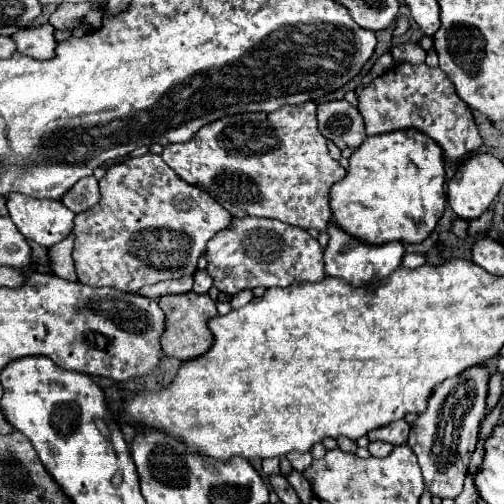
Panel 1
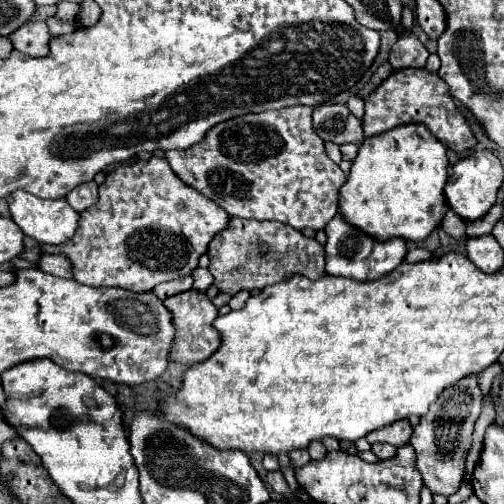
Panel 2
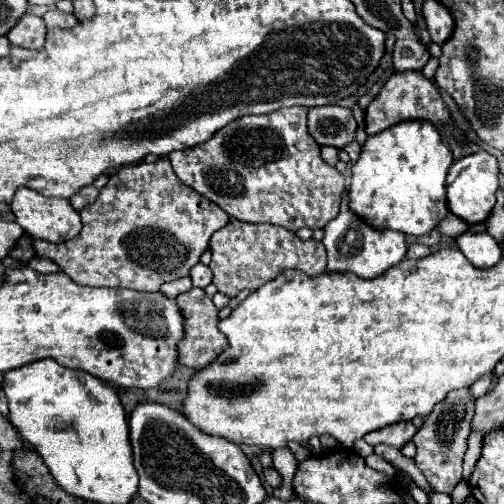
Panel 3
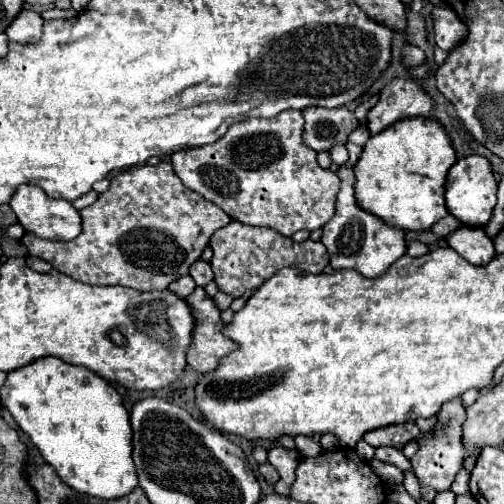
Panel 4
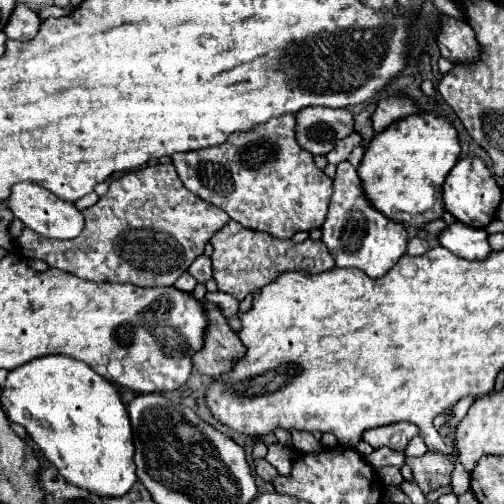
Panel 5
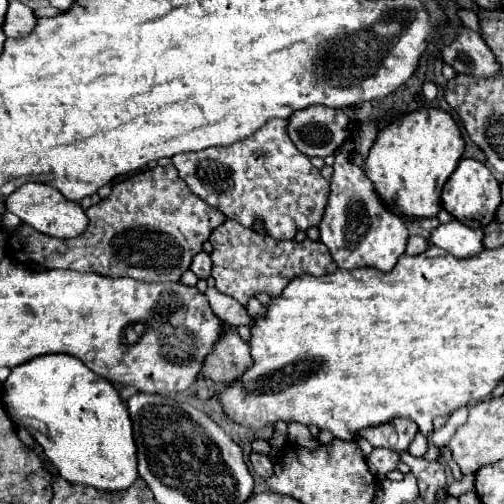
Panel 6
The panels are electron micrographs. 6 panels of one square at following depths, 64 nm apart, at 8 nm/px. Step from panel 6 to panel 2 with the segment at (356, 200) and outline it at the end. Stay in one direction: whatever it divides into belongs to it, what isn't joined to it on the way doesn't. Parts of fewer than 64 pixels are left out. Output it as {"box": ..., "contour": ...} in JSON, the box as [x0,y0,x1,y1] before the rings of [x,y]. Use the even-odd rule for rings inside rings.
{"box":[324,214,406,282],"contour":[[[340,214],[334,216],[326,228],[324,228],[328,240],[326,240],[326,274],[330,276],[344,276],[358,282],[370,282],[378,280],[386,274],[390,274],[396,266],[404,262],[406,256],[406,242],[404,240],[386,240],[380,244],[378,240],[368,240],[368,236],[360,236],[356,228],[348,228],[344,220],[340,220]]]}

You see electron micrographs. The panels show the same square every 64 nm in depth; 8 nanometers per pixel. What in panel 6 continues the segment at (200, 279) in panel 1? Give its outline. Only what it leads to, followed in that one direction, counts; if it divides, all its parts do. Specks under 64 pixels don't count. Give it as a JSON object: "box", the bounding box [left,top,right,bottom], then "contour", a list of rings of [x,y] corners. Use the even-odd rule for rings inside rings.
{"box":[190,252,212,280],"contour":[[[206,252],[196,254],[194,260],[192,260],[192,266],[190,266],[190,270],[192,270],[198,278],[204,278],[204,280],[210,276],[210,268],[212,268],[212,260],[210,260],[210,256],[208,256]]]}

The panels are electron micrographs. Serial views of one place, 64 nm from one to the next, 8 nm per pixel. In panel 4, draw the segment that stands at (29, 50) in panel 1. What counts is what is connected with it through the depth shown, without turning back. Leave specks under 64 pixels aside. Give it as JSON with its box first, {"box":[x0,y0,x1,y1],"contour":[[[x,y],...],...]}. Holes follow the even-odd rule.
{"box":[6,8,44,44],"contour":[[[24,8],[20,12],[20,16],[16,18],[16,22],[12,22],[8,26],[6,34],[8,34],[8,38],[12,42],[36,44],[42,38],[42,24],[44,24],[44,20],[42,20],[42,16],[38,12]]]}

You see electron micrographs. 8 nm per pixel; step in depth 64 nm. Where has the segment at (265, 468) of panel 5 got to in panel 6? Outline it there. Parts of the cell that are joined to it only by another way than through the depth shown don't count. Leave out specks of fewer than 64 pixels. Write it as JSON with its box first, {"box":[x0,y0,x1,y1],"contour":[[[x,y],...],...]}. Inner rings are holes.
{"box":[250,452,274,478],"contour":[[[252,452],[252,454],[250,454],[250,462],[252,462],[252,466],[254,466],[254,472],[256,472],[260,478],[270,478],[270,476],[274,474],[274,466],[272,466],[272,462],[268,460],[268,456]]]}

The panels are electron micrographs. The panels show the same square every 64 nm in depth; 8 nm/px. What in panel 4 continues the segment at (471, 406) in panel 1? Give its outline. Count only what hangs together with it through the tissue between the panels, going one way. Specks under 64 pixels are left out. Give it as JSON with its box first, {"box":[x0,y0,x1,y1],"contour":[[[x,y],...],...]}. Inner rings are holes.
{"box":[412,398,466,492],"contour":[[[452,398],[442,404],[442,408],[436,414],[436,424],[434,424],[434,434],[424,432],[418,438],[418,452],[412,458],[414,474],[418,480],[426,486],[432,486],[436,492],[450,490],[458,470],[462,468],[462,460],[466,456],[466,448],[462,442],[462,424],[466,420],[466,408],[462,404],[462,398]]]}

